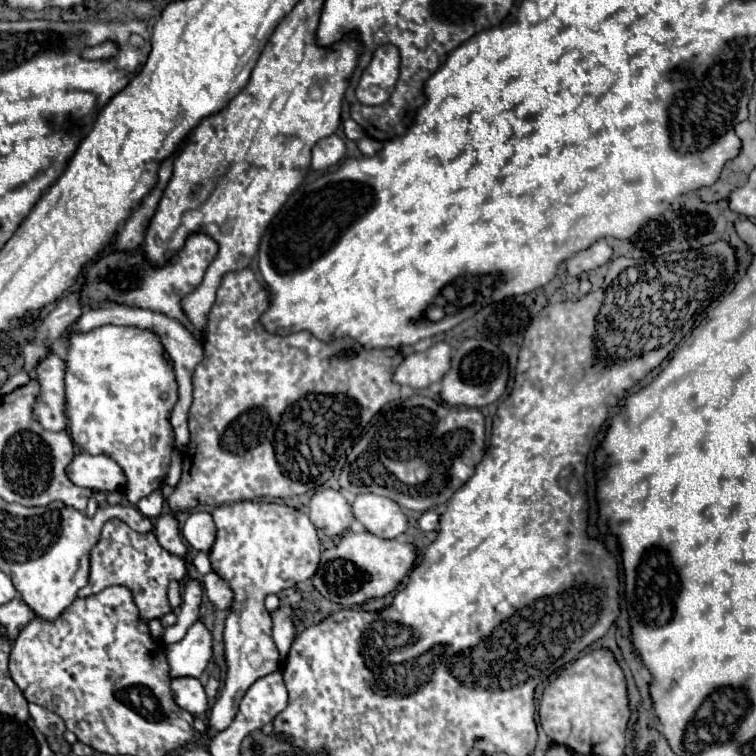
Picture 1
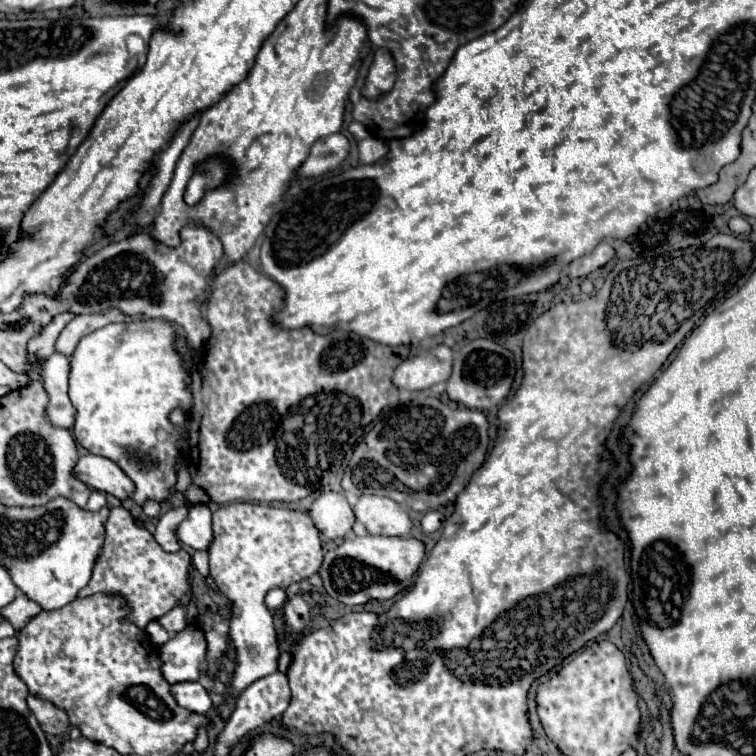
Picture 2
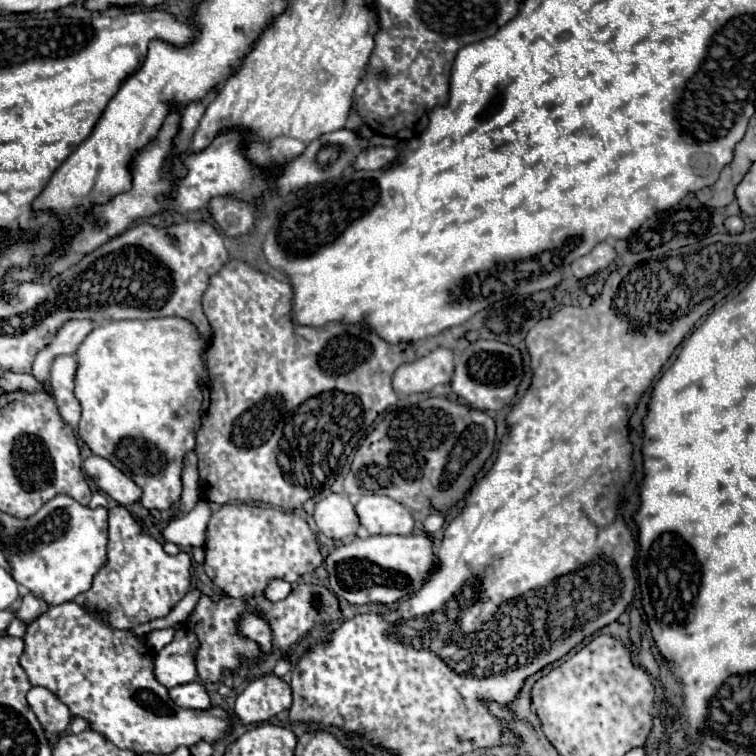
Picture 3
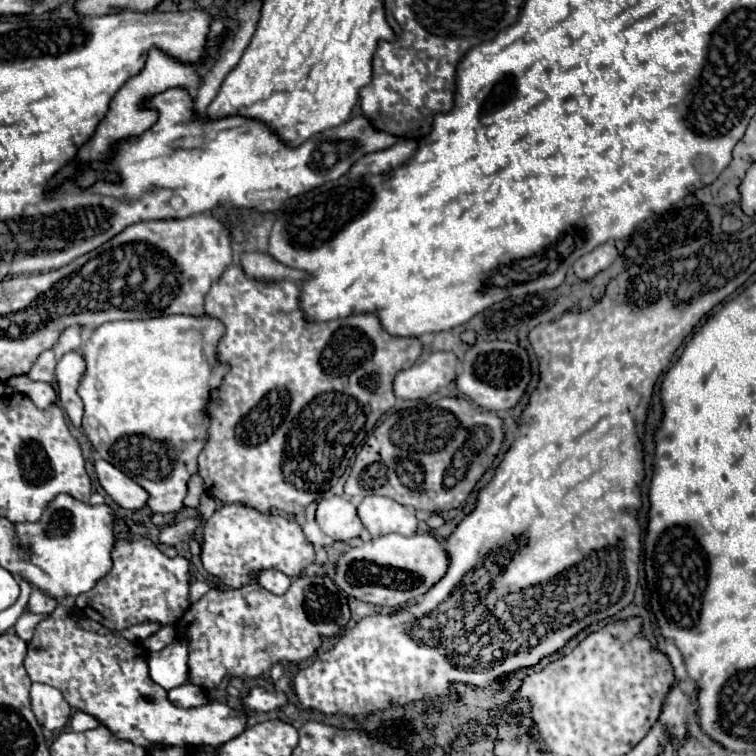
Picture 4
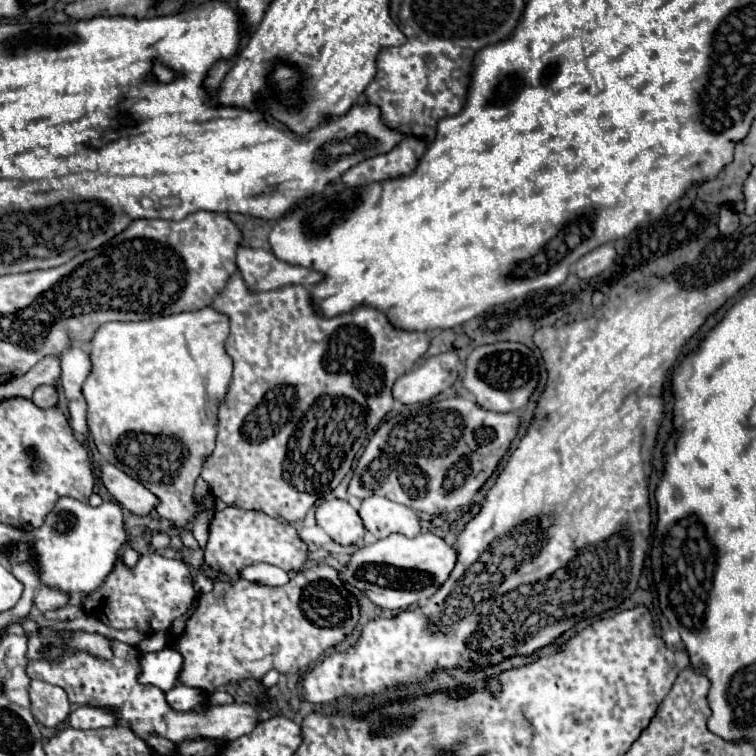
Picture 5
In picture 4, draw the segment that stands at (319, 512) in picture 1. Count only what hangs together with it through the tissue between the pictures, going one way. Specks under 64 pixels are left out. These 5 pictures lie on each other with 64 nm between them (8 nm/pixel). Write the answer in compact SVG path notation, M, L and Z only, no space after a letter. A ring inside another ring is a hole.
M332 496L318 504L316 522L332 540L340 542L360 538L360 532L364 530L356 508L350 504L350 500L340 496Z

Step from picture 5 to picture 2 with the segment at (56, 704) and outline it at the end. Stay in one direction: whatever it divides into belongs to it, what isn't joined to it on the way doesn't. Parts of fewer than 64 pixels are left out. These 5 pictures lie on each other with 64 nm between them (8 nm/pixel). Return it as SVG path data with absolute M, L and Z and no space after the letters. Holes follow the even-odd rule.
M30 694L28 696L28 708L36 716L36 720L40 722L44 732L48 732L48 734L66 734L70 730L68 714L62 708L54 706L50 700L44 700L36 694Z

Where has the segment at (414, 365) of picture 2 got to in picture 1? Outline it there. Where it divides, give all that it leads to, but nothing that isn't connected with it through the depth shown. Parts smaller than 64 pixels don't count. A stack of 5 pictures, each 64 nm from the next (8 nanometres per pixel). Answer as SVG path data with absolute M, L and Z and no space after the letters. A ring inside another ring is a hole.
M438 342L426 352L416 352L404 358L404 362L394 372L396 384L406 384L414 390L428 388L434 382L440 382L450 368L450 346Z

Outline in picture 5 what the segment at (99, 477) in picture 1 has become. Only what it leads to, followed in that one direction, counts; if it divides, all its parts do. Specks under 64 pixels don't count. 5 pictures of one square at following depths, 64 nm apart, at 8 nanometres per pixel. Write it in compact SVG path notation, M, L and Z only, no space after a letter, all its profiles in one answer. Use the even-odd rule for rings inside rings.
M112 464L102 466L102 482L108 488L108 492L118 500L120 506L130 510L138 516L148 516L158 506L158 498L146 490L140 482L124 474L120 468Z

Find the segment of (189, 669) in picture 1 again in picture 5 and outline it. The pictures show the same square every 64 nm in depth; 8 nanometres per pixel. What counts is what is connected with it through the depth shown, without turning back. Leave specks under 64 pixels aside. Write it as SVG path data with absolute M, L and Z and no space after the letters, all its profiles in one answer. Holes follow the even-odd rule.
M166 646L160 652L144 654L138 666L140 666L140 674L138 674L140 684L152 684L160 688L162 692L168 692L178 682L178 672L182 668L182 656L176 650Z

